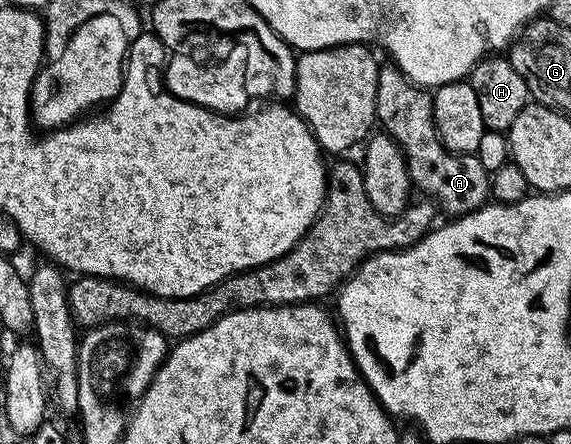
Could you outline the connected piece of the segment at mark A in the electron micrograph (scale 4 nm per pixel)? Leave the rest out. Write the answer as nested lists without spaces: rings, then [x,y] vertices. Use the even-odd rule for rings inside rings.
[[[391,63],[380,66],[376,119],[379,128],[393,137],[404,152],[408,174],[413,186],[420,189],[425,198],[433,201],[437,210],[455,219],[481,209],[490,201],[490,169],[476,155],[452,153],[442,143],[434,123],[432,93],[415,85],[401,69]]]

